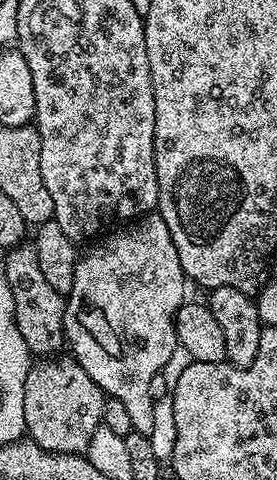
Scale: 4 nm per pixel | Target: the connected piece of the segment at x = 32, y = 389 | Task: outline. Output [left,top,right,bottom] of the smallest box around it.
[23,357,106,455]

